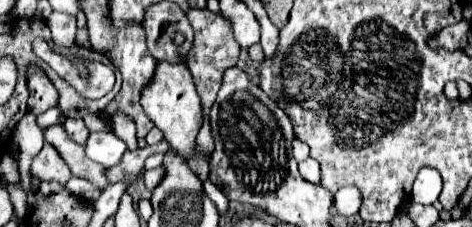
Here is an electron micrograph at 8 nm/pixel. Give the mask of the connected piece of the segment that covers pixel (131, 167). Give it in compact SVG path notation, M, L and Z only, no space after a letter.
M161 141L161 143L145 147L145 149L127 151L121 159L121 165L115 165L113 169L107 169L107 181L111 185L125 183L127 187L131 187L135 183L135 179L139 177L139 173L143 171L145 157L149 157L151 153L165 153L165 149L167 149L167 141Z

